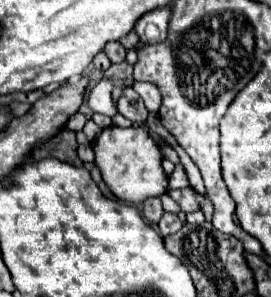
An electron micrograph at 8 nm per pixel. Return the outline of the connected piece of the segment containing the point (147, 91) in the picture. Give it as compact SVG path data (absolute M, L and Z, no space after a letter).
M134 82L134 86L132 86L136 92L138 92L138 96L144 100L144 104L146 104L146 108L150 110L150 112L158 112L158 108L160 108L160 104L162 104L162 100L160 100L160 90L156 88L156 84L148 84L148 82Z

